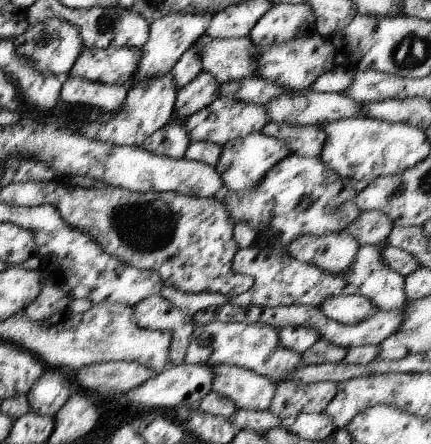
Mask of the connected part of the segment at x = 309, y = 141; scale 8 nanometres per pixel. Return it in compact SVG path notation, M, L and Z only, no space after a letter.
M286 126L280 128L280 138L291 154L304 157L319 157L326 134L322 126Z

